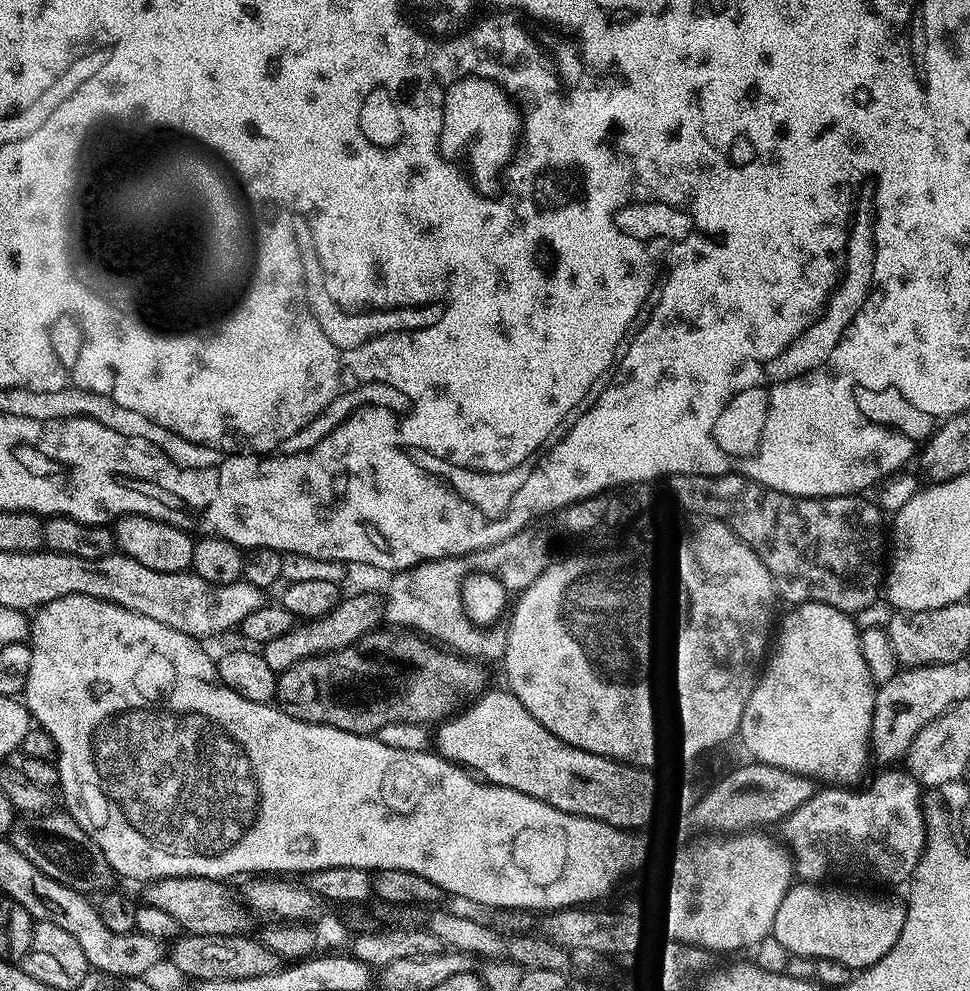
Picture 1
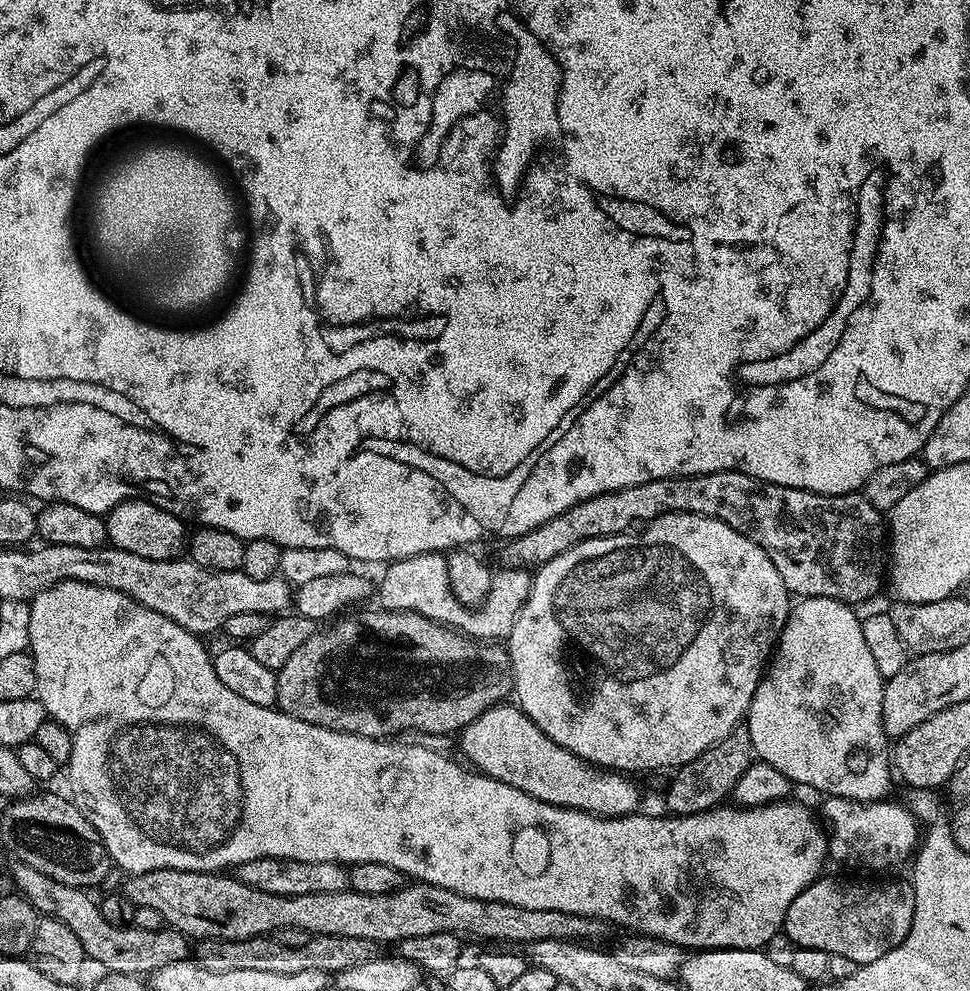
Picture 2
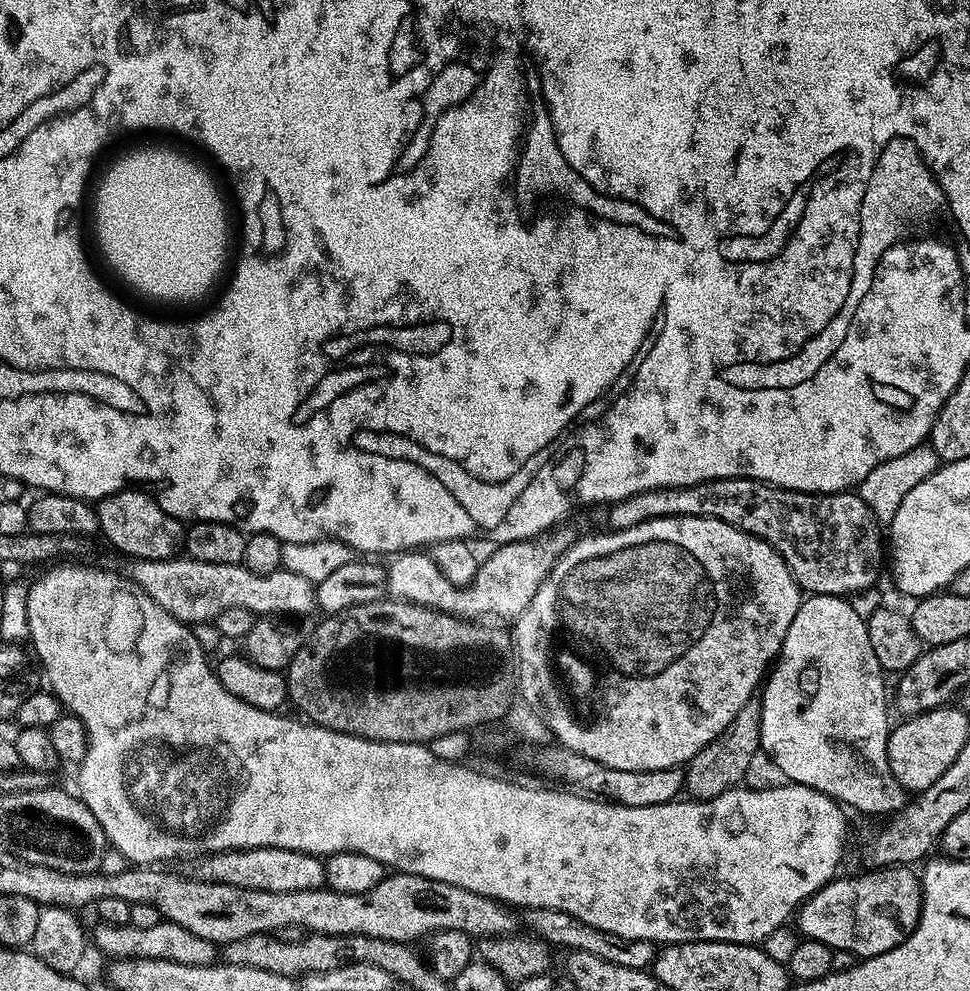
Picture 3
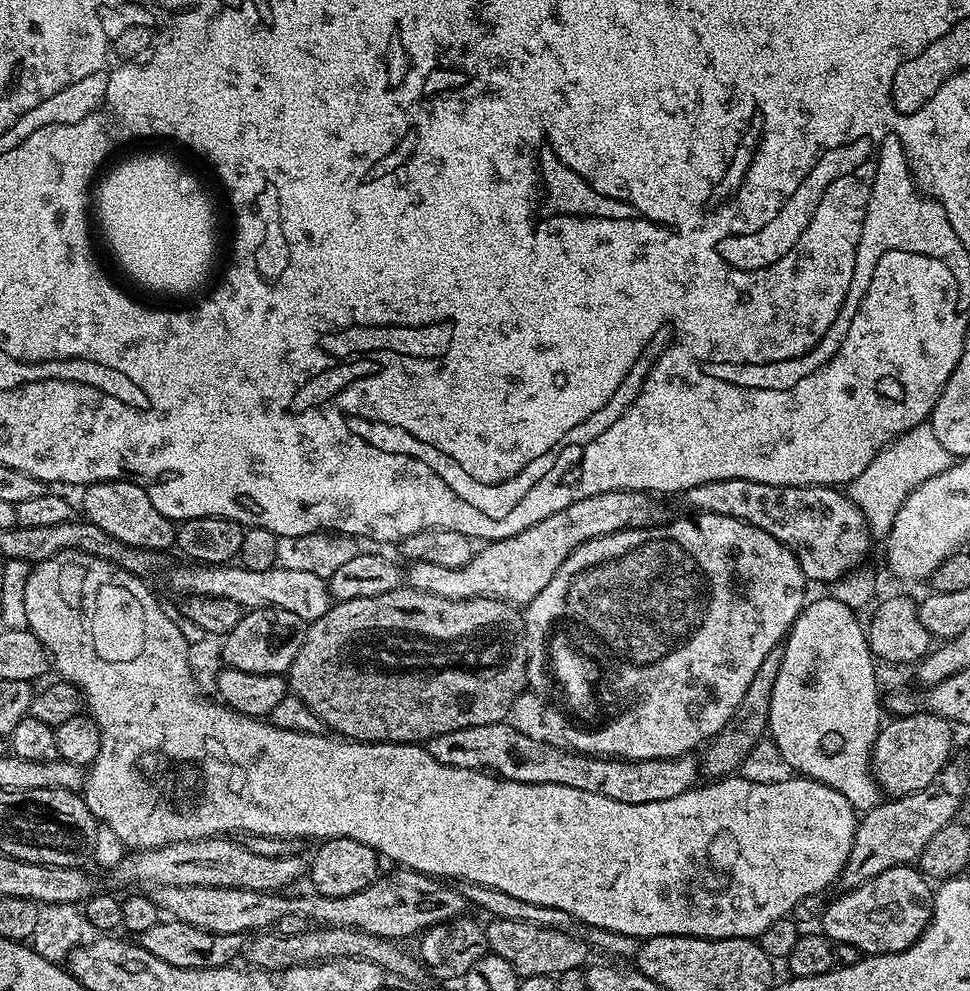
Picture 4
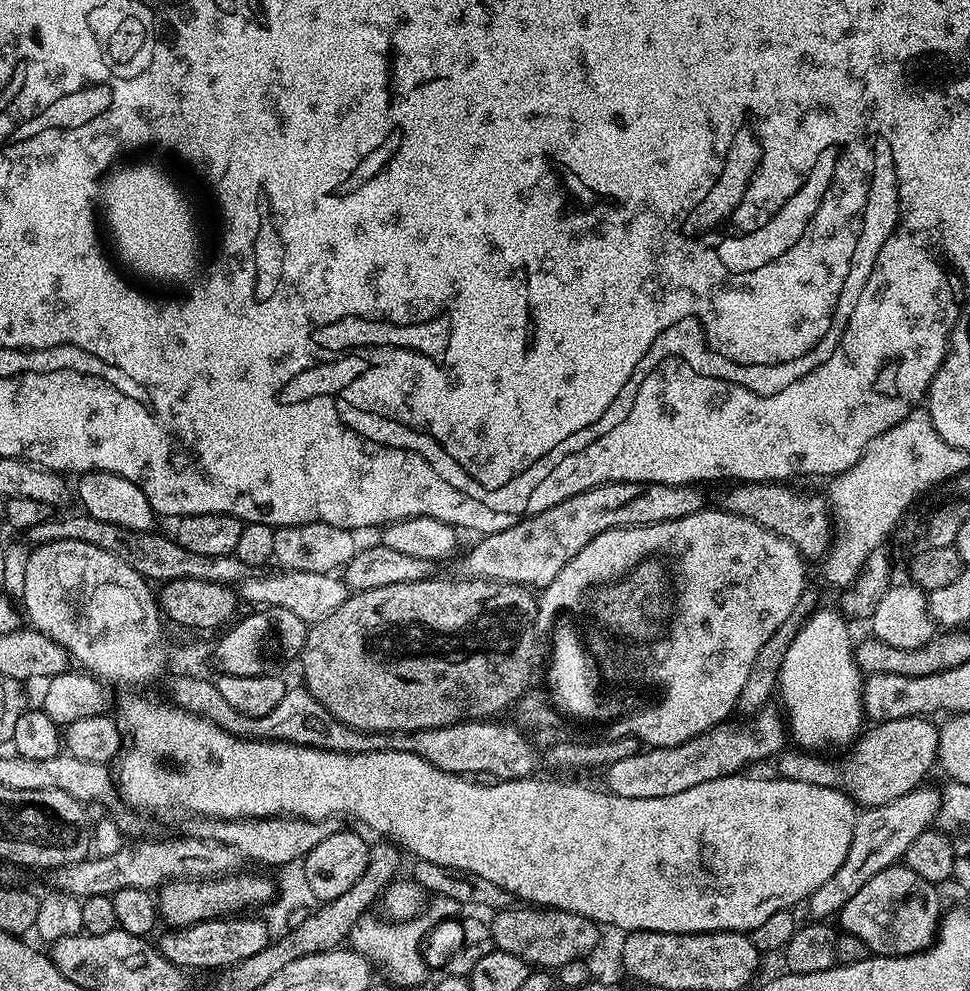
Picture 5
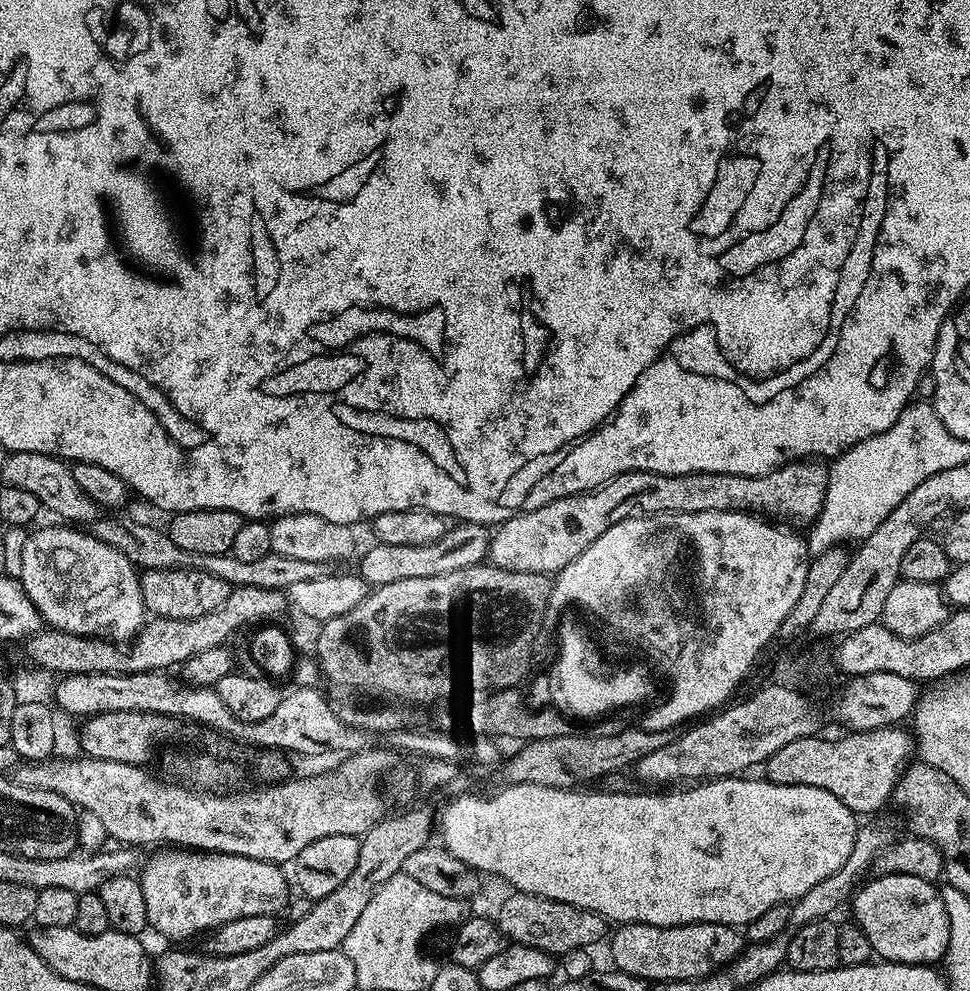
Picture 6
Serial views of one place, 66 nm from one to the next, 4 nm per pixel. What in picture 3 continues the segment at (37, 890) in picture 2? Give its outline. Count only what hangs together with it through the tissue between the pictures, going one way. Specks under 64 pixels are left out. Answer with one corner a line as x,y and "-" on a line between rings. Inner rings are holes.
163,918
158,922
158,926
150,926
146,930
130,923
122,926
97,923
95,927
96,929
90,932
91,943
93,940
97,950
105,952
112,960
150,958
151,960
178,962
182,966
206,966
213,963
218,956
217,945
210,943
206,938
198,938
198,934
190,934
190,930

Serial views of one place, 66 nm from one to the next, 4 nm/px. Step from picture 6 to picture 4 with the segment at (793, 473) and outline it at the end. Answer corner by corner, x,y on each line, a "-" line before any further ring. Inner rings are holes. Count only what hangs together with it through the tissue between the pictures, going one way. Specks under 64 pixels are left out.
730,478
729,480
719,480
718,482
702,482
702,486
694,486
688,492
683,493
682,500
685,500
690,507
696,508
697,513
709,512
710,514
722,514
723,516
733,516
750,526
758,526
758,530
766,530
782,546
794,554
798,566
802,570
805,581
817,580
825,586
849,575
868,552
868,540
870,533
868,523
858,510
856,503
851,500
839,487
836,486
770,486
762,482
750,482
749,480
739,480
-
614,490
606,494
590,494
590,498
582,498
578,502
570,502
566,510
558,510
558,514
550,514
550,518
542,518
542,522
534,522
517,536
490,540
481,550
473,551
470,562
461,568
450,566
434,566
434,562
412,562
406,568
406,584
409,588
417,588
423,592
433,592
445,596
447,600
472,600
475,596
494,596
497,600
506,600
509,604
527,606
531,600
538,598
542,590
550,583
550,578
558,574
562,562
570,558
578,546
587,540
599,536
609,536
615,532
624,532
627,528
656,528
660,524
671,524
674,513
664,504
655,504
653,497
646,492
631,492
630,490

